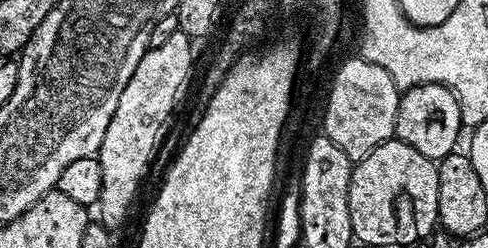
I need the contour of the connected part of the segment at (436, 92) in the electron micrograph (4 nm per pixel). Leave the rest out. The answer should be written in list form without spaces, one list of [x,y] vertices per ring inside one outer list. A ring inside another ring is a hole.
[[[414,85],[400,96],[395,137],[409,147],[421,151],[433,162],[440,162],[450,153],[456,152],[459,129],[464,124],[458,99],[444,85]]]

